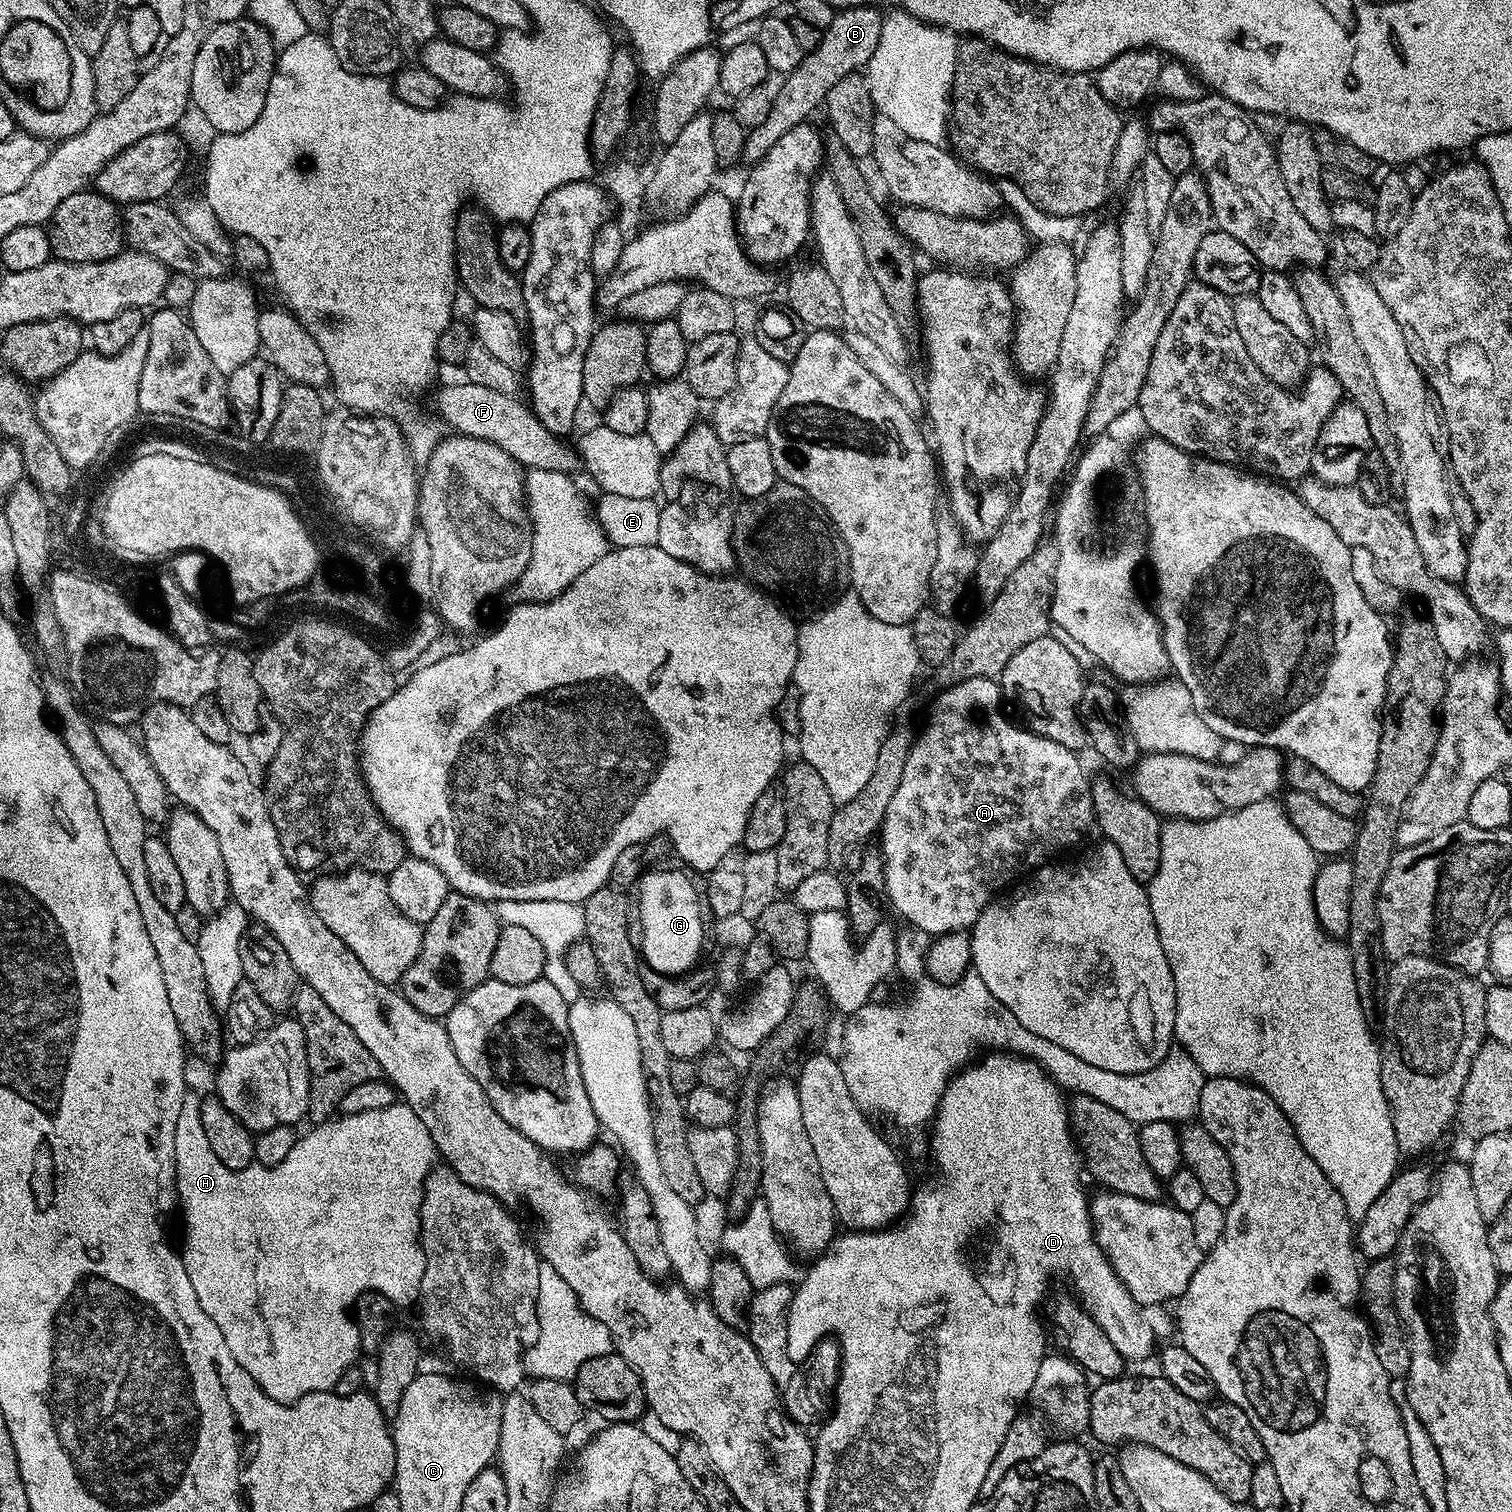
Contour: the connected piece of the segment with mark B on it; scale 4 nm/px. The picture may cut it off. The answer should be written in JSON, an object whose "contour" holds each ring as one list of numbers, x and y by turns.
{"contour":[[879,7,871,8,841,8,837,11,834,22,820,33,820,44,812,52,805,52,802,62,793,72,783,77,778,94,774,98,774,106,770,110,770,118,762,122,757,128,747,133,744,142,744,151,749,161,761,160,786,134,786,130,794,130,794,126,805,123,815,108,823,105,824,99,846,78,851,72,860,72,867,69,874,50,878,50,878,38,882,38,882,24,884,16]]}

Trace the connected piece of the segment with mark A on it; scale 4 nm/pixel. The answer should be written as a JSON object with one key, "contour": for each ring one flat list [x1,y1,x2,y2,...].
{"contour":[[970,678,957,684,951,684,948,688,939,689,935,693,936,701,928,712,928,725,917,735,916,741,912,743,910,758,906,758,906,771,902,773,902,783,886,809,886,818,880,823,878,833,878,851,884,857,884,873,886,874,886,890,888,891,889,905,904,920,909,920,911,927,917,933,927,934,929,937,937,938,948,932,963,932,971,929,986,905,991,904,994,897,1011,882,1015,876,1023,877,1033,870,1049,863,1059,854,1063,848,1076,844,1084,836,1084,831,1094,824,1094,813,1092,810,1092,785,1090,776,1084,773,1080,765,1080,756,1071,752,1066,746,1058,746,1050,738,1040,736,1038,733,1021,726,1019,723,1011,724,1006,717,1000,713,1002,705,1002,693,999,683,995,679]]}

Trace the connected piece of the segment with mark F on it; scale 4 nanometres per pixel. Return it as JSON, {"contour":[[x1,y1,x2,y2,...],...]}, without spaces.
{"contour":[[466,380,461,384,442,387,436,394,436,408,441,421,448,422,455,433,494,442,525,469,536,468,571,475,581,465,577,449,573,445,568,446,563,437,556,436,546,426,542,426,532,408,525,401,520,401,517,395,501,394,498,390,487,389,486,386]]}

